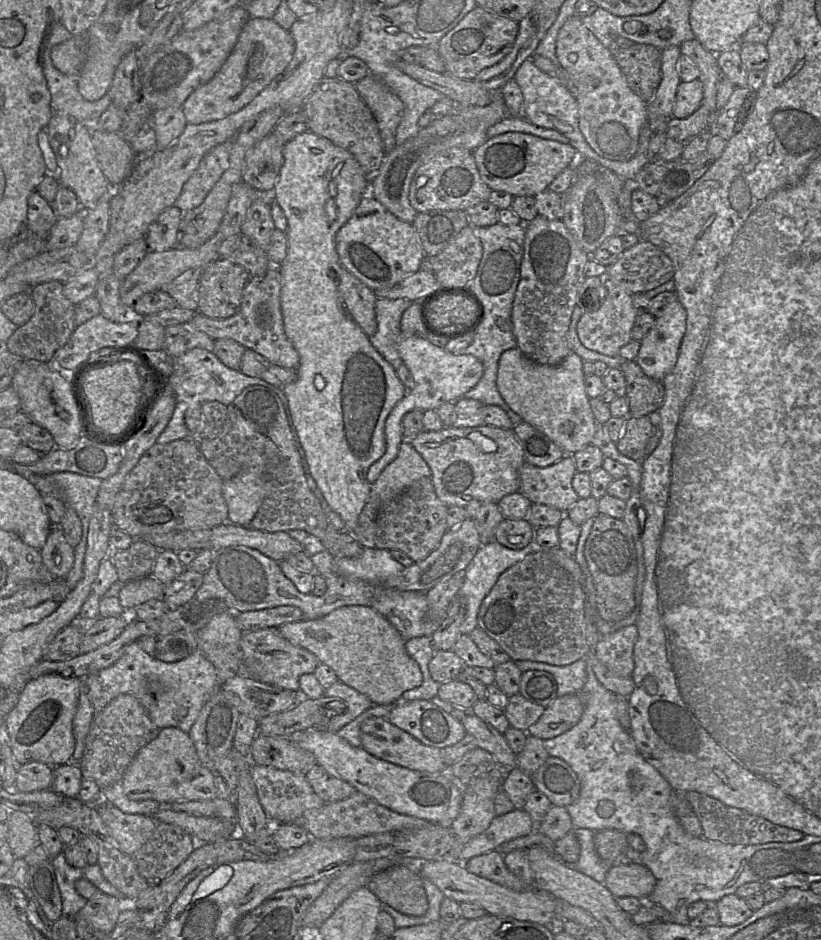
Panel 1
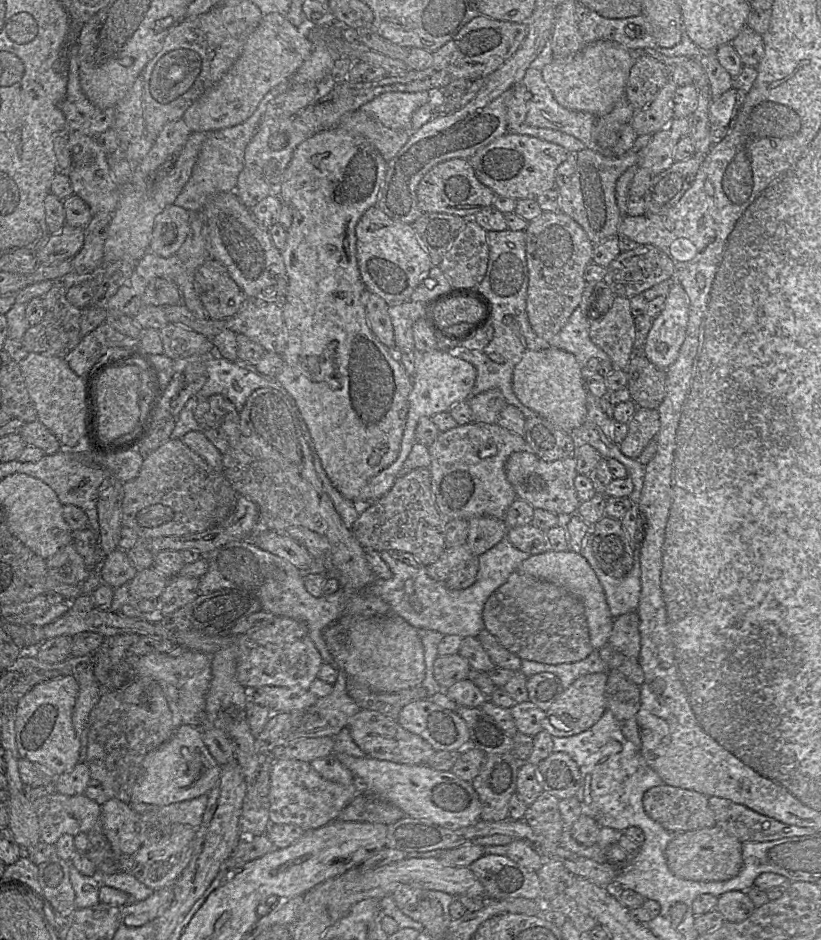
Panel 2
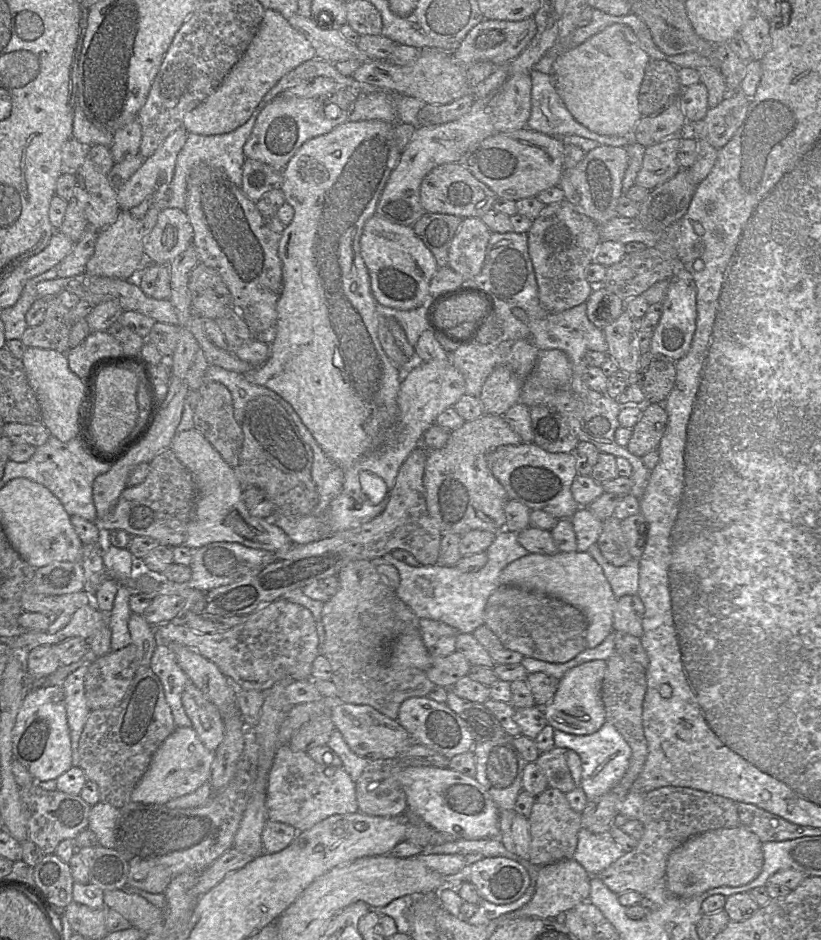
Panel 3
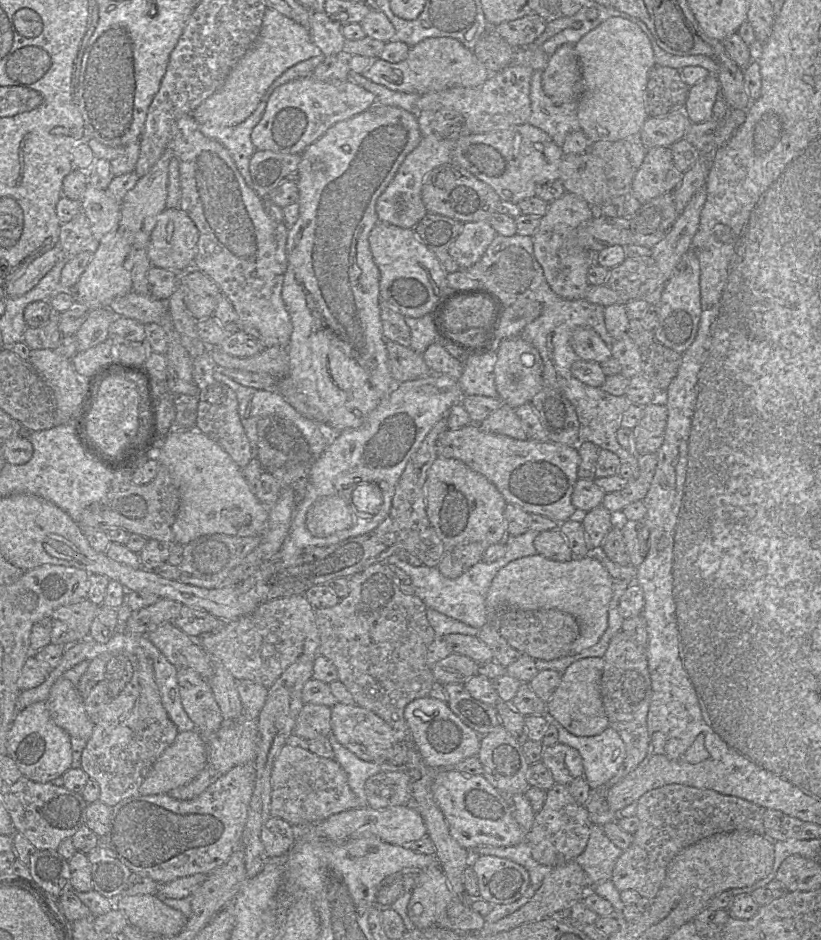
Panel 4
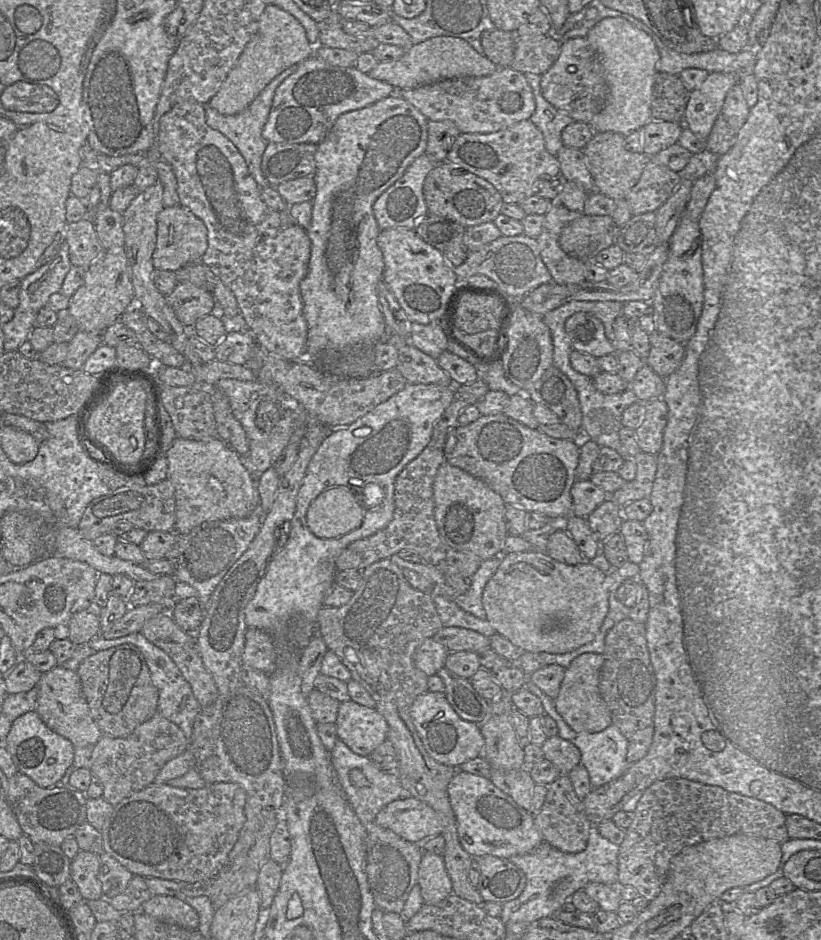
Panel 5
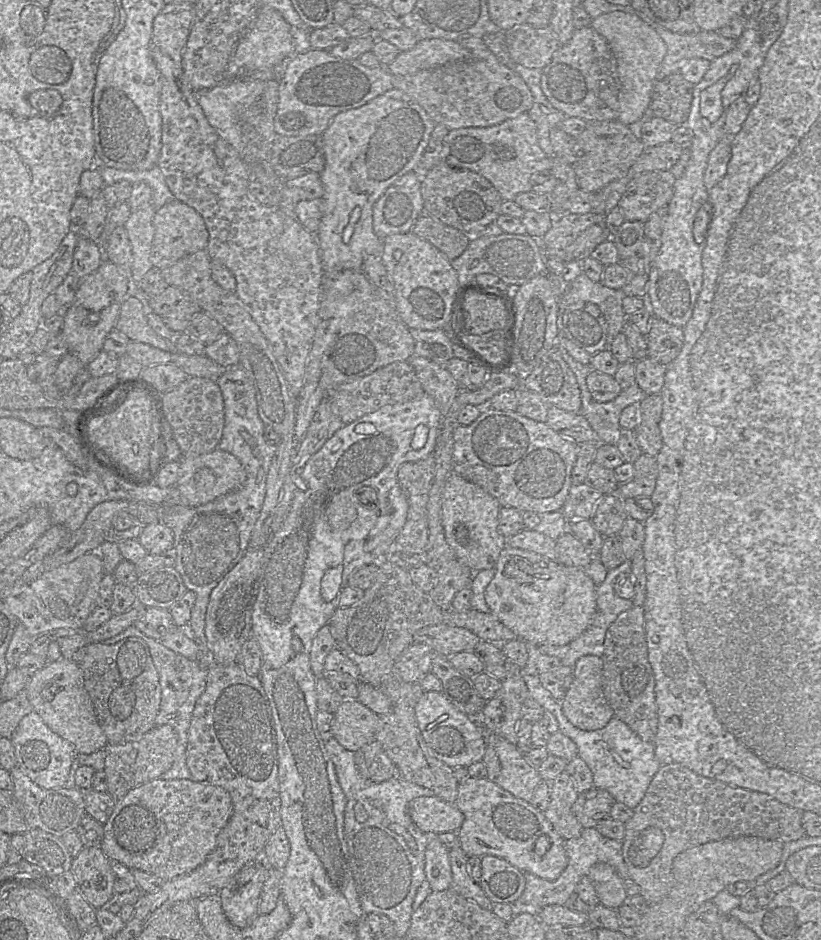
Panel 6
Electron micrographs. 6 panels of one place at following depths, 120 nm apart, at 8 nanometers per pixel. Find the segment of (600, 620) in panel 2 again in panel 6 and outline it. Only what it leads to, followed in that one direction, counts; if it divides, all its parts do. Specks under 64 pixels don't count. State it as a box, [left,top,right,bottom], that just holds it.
[484,546,597,646]

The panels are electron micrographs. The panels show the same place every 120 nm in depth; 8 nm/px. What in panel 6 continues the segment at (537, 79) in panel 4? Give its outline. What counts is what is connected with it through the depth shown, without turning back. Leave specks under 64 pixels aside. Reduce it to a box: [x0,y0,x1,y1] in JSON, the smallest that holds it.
[521,74,566,157]

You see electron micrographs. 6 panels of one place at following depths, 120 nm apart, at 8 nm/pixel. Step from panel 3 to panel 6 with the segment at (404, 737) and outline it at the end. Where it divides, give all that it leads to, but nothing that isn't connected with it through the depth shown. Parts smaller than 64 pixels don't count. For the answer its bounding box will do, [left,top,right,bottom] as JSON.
[332,700,380,752]

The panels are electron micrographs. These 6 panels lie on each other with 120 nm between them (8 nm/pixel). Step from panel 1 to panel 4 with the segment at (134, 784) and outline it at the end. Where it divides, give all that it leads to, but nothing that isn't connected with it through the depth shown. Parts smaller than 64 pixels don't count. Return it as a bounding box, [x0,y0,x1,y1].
[138,730,207,795]

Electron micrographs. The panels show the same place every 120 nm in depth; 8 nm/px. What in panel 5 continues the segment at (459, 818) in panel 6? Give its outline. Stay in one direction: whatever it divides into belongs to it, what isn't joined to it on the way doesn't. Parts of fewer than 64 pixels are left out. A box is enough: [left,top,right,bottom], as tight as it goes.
[375,797,442,843]

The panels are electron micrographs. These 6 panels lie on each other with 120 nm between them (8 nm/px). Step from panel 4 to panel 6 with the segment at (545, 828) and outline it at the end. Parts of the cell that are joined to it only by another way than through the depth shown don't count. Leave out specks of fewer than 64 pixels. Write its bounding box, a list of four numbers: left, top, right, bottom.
[543,772,583,840]

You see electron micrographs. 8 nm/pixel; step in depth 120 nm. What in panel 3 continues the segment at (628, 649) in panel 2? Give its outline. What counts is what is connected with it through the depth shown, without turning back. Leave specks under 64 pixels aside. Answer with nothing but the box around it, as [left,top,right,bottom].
[613,594,644,638]

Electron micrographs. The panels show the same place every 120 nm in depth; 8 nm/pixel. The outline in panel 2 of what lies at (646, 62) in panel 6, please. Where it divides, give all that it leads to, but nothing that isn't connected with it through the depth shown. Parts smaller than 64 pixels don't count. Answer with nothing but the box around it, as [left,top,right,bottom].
[542,40,636,117]

